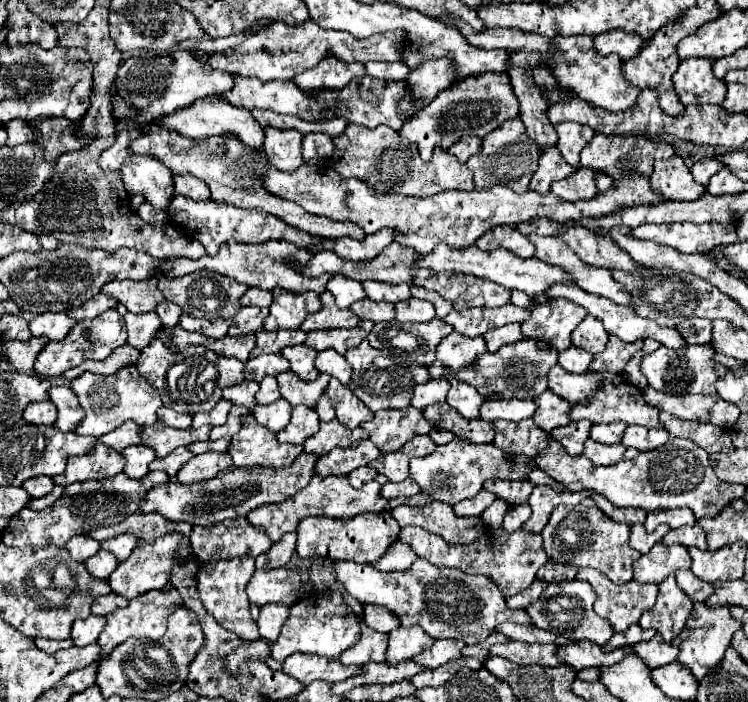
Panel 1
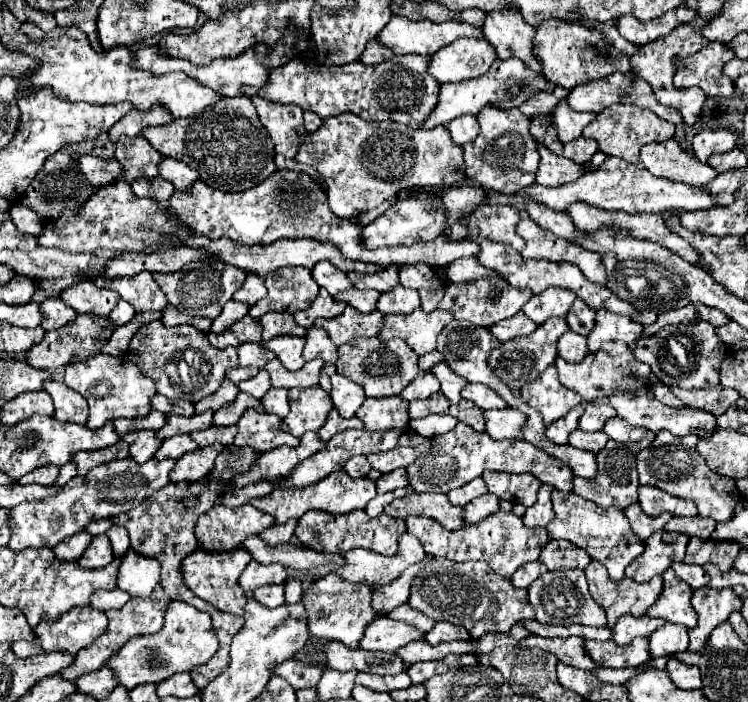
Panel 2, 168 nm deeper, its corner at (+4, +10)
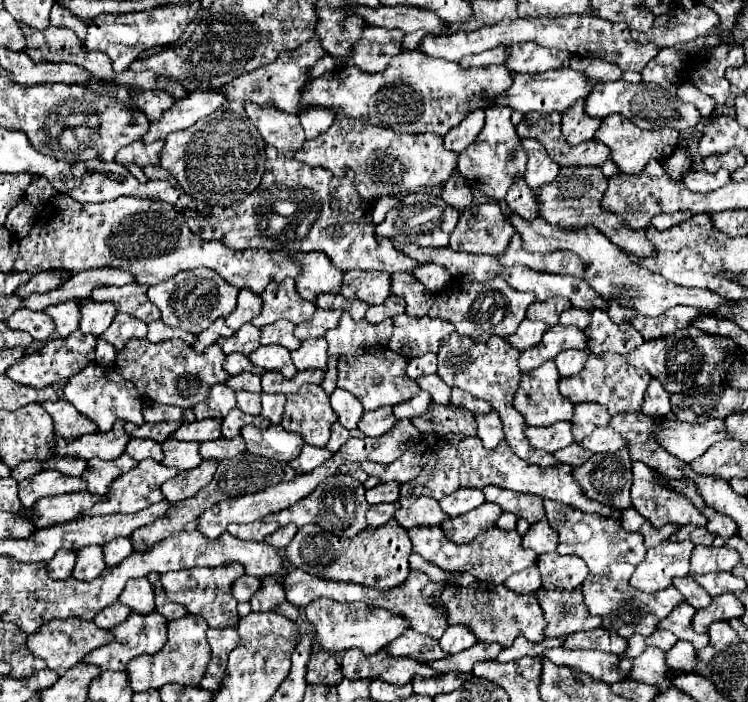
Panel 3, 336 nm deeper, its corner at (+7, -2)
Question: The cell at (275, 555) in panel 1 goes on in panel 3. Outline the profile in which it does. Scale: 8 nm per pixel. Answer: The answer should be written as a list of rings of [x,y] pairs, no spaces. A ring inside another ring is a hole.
[[[287,524],[287,526],[281,526],[277,532],[269,534],[269,536],[265,538],[265,542],[271,544],[273,548],[277,548],[277,550],[283,550],[283,548],[293,540],[295,534],[297,534],[297,526],[295,526],[295,524]]]

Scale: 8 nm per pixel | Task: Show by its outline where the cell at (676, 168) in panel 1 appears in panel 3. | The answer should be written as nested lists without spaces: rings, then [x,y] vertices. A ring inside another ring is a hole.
[[[701,170],[701,172],[685,174],[683,182],[693,192],[711,192],[711,190],[717,190],[717,188],[729,184],[731,182],[731,174],[727,170],[717,170],[715,174],[709,174],[709,172]]]

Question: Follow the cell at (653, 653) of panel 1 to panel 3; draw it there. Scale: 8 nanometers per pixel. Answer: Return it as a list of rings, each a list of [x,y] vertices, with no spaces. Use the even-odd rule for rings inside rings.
[[[679,640],[667,654],[665,658],[669,660],[671,668],[681,668],[685,672],[695,672],[697,666],[697,652],[693,652],[691,642]]]

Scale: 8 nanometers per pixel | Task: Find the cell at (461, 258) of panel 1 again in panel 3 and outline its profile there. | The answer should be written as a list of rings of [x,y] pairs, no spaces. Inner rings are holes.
[[[275,158],[267,160],[265,174],[261,178],[261,184],[257,190],[247,196],[241,202],[235,202],[227,208],[209,208],[209,214],[201,212],[183,212],[187,226],[197,232],[203,240],[221,240],[231,250],[247,250],[247,248],[265,248],[265,250],[291,250],[291,252],[325,252],[327,258],[337,266],[339,270],[349,268],[361,268],[361,270],[381,270],[381,272],[411,272],[415,266],[419,266],[415,260],[409,260],[409,256],[397,252],[389,240],[377,240],[373,232],[373,220],[371,220],[371,208],[373,204],[369,200],[363,200],[353,184],[353,174],[345,174],[343,178],[333,176],[325,168],[311,168],[305,162],[289,160],[289,158]]]

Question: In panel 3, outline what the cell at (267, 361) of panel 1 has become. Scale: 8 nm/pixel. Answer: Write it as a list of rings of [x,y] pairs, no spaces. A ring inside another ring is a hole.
[[[233,352],[233,354],[229,354],[229,356],[225,358],[223,368],[225,368],[225,372],[229,372],[229,374],[239,374],[239,372],[263,374],[263,372],[265,372],[265,370],[261,370],[261,368],[253,366],[253,364],[251,364],[251,360],[247,360],[247,356],[237,354],[237,352]]]

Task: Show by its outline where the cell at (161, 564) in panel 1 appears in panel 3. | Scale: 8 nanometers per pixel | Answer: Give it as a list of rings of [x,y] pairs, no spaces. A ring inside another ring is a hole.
[[[131,580],[119,596],[119,602],[137,614],[151,614],[155,610],[155,592],[149,580]]]

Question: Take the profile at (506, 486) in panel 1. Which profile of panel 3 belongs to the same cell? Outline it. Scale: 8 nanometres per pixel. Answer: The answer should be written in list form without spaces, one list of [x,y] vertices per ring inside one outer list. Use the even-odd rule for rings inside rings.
[[[493,486],[485,488],[483,492],[487,502],[499,504],[503,512],[511,512],[517,518],[525,518],[529,524],[545,518],[543,500],[537,496],[525,496],[525,494],[517,494],[517,492],[509,492],[509,490],[493,488]]]

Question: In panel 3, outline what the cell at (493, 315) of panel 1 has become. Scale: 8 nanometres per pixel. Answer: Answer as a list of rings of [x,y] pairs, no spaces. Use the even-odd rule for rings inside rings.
[[[495,276],[485,282],[467,282],[467,284],[449,284],[435,294],[435,302],[429,310],[431,318],[449,320],[459,334],[471,336],[473,340],[487,340],[491,336],[511,336],[517,326],[523,322],[525,312],[531,302],[537,298],[531,292],[513,290],[501,276]]]

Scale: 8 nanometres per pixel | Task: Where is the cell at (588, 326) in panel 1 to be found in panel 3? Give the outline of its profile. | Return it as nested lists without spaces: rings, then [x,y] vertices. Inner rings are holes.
[[[569,308],[559,316],[559,324],[563,326],[577,326],[581,330],[587,328],[589,324],[589,312],[581,310],[581,308]]]

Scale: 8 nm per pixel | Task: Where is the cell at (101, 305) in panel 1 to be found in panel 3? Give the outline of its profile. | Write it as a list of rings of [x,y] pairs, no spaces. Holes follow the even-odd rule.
[[[85,300],[81,304],[81,332],[93,334],[93,336],[103,334],[111,326],[115,314],[117,310],[111,302]]]

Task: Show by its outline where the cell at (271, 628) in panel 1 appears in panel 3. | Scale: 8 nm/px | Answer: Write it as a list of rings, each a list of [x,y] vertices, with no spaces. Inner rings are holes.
[[[273,576],[261,578],[261,588],[257,590],[257,596],[253,596],[249,600],[253,612],[269,612],[275,606],[279,606],[281,602],[285,602],[285,592]]]

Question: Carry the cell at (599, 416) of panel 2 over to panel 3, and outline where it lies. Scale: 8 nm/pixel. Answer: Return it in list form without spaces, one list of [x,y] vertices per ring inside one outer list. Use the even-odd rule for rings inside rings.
[[[577,404],[575,414],[571,418],[575,442],[581,442],[599,426],[609,426],[609,420],[611,416],[607,408],[601,408],[601,404]]]

